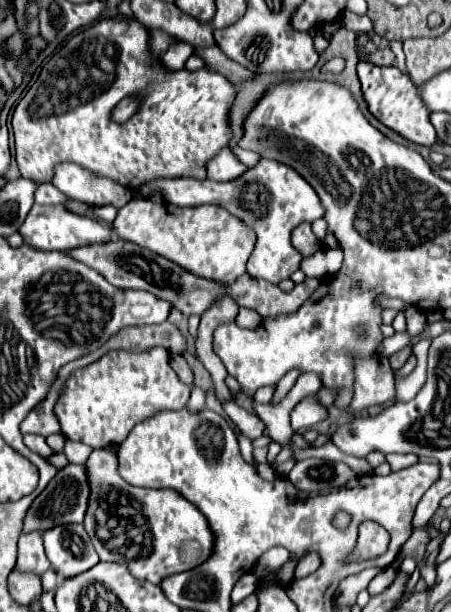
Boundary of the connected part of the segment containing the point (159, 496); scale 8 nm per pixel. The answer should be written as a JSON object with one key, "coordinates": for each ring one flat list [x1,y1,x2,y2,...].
{"coordinates":[[97,449,87,459,91,499,85,531,101,561,125,565,137,579,159,585,161,579,201,565,213,549,207,519,175,489,147,489,125,483,117,473,117,453]]}

